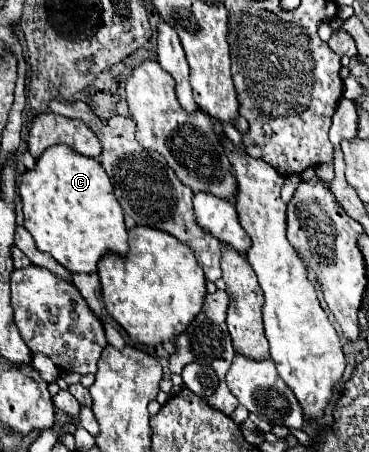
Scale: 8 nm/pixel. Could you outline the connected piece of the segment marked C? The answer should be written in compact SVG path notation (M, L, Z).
M59 144L59 146L47 148L39 156L35 168L27 170L21 176L19 196L21 196L21 202L23 202L23 214L25 214L23 226L35 238L37 248L41 252L51 254L71 274L75 274L75 272L93 274L95 266L97 266L97 262L101 260L103 254L107 254L107 252L127 254L129 252L127 228L125 228L125 222L123 222L123 210L119 208L119 202L113 196L109 176L103 172L103 166L97 160L93 160L89 156L81 156L71 146L67 148L67 144Z

